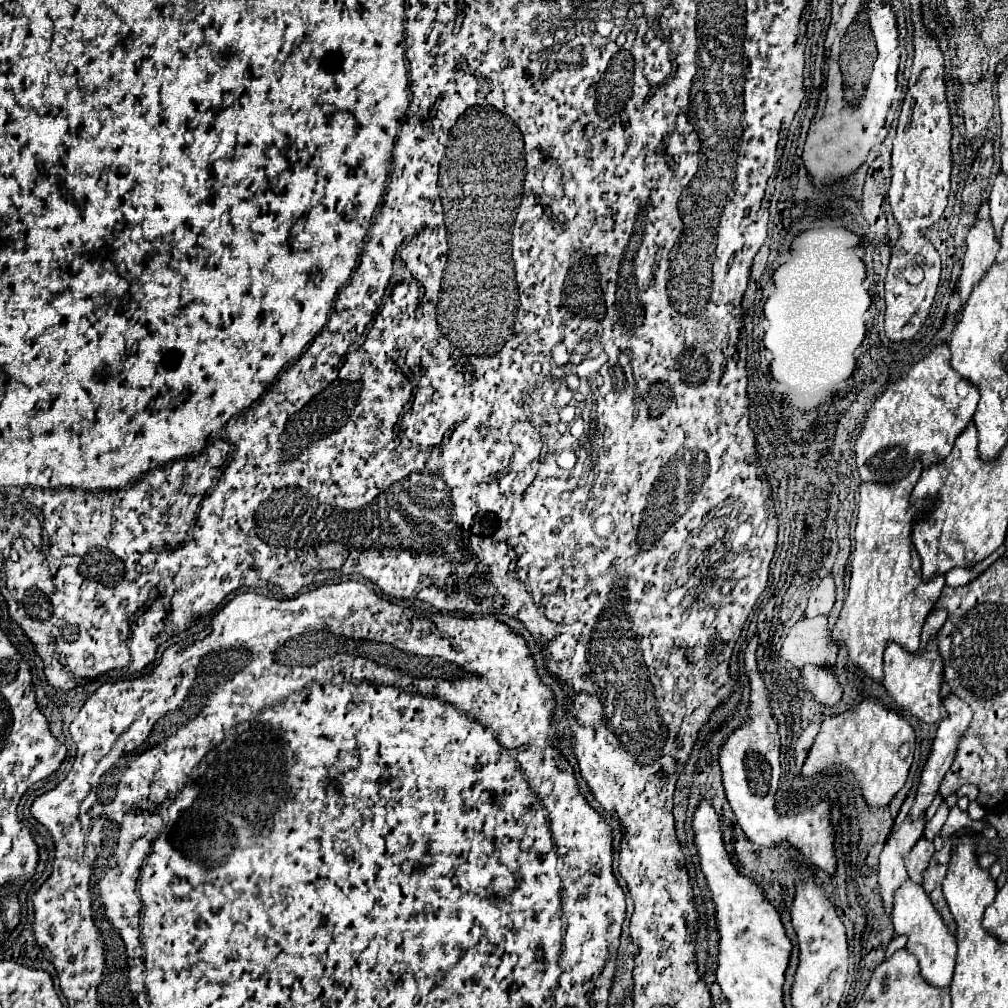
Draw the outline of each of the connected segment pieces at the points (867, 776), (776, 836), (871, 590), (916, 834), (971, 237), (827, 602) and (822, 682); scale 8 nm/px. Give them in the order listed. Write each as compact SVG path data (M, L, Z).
M866 699L854 709L838 717L828 717L822 723L820 733L804 763L802 779L808 779L828 767L842 765L858 779L866 805L870 809L882 809L902 789L908 777L915 741L915 733L908 721L904 721L898 713L888 711L880 701Z
M758 635L750 639L744 653L744 667L750 679L748 719L738 729L734 729L734 733L726 737L718 757L726 799L738 819L738 825L742 827L742 831L752 843L762 847L774 847L780 843L798 847L810 865L834 873L836 863L834 863L834 837L832 837L830 811L828 811L830 803L820 801L816 807L804 809L802 813L792 817L788 815L780 817L774 809L774 795L780 779L780 737L776 731L776 721L770 711L768 691L756 667L756 645L758 645Z
M916 463L908 477L890 487L878 483L860 485L860 511L854 529L856 545L850 563L852 579L832 637L844 643L848 659L876 683L884 679L882 657L888 643L894 641L910 653L920 649L922 625L944 587L944 577L934 577L928 583L922 581L920 557L910 539L914 515L926 509L926 501L910 501L920 473L922 465Z
M924 819L920 821L902 821L894 835L888 837L884 851L880 853L880 871L878 871L878 885L880 885L880 899L884 913L890 915L894 907L894 891L908 879L904 859L914 847L914 843L922 837Z
M978 219L974 227L970 229L966 237L966 255L964 255L964 267L958 281L958 297L960 297L960 311L966 305L966 299L970 297L970 291L978 283L978 279L992 267L996 253L998 253L998 241L992 229L990 219Z
M832 577L822 579L822 583L812 591L812 595L808 599L806 617L812 619L812 617L818 617L818 615L828 615L832 605L834 605L834 597L836 597L836 591L834 591Z
M806 665L802 669L802 679L804 679L804 691L812 695L816 703L824 707L834 707L840 701L842 689L832 671L824 667Z

